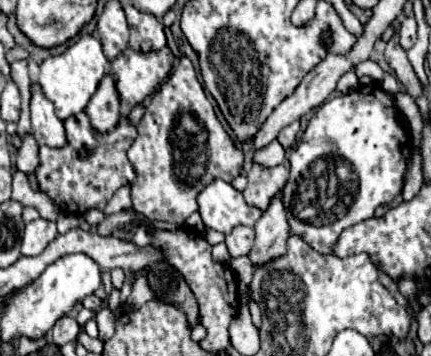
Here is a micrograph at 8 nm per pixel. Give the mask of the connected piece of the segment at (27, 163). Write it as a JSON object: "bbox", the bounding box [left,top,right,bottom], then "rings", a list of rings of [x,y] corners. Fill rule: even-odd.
{"bbox":[16,135,40,175],"rings":[[[26,135],[26,141],[22,143],[20,151],[18,151],[18,159],[16,159],[16,167],[18,171],[26,173],[26,175],[32,175],[36,171],[36,165],[40,163],[40,157],[38,157],[38,145],[36,141],[32,139],[32,135]]]}

